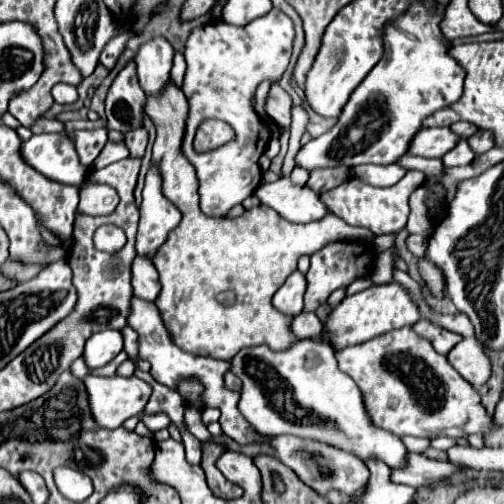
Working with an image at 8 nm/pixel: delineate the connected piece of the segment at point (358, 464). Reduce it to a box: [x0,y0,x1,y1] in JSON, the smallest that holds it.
[271,436,369,496]

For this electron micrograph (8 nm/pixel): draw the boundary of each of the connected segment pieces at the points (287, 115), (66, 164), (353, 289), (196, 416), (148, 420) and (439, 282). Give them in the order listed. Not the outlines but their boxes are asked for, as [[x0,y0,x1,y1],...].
[[265,84,293,128],[21,132,87,186],[346,276,373,295],[185,406,211,442],[141,412,169,432],[419,256,445,298]]

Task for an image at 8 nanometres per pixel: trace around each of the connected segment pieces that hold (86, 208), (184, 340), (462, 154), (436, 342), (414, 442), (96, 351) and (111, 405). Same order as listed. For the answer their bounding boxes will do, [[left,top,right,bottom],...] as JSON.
[[77,184,117,216],[145,80,373,360],[443,140,475,168],[411,320,463,354],[403,436,429,452],[85,330,123,370],[83,376,151,428]]

